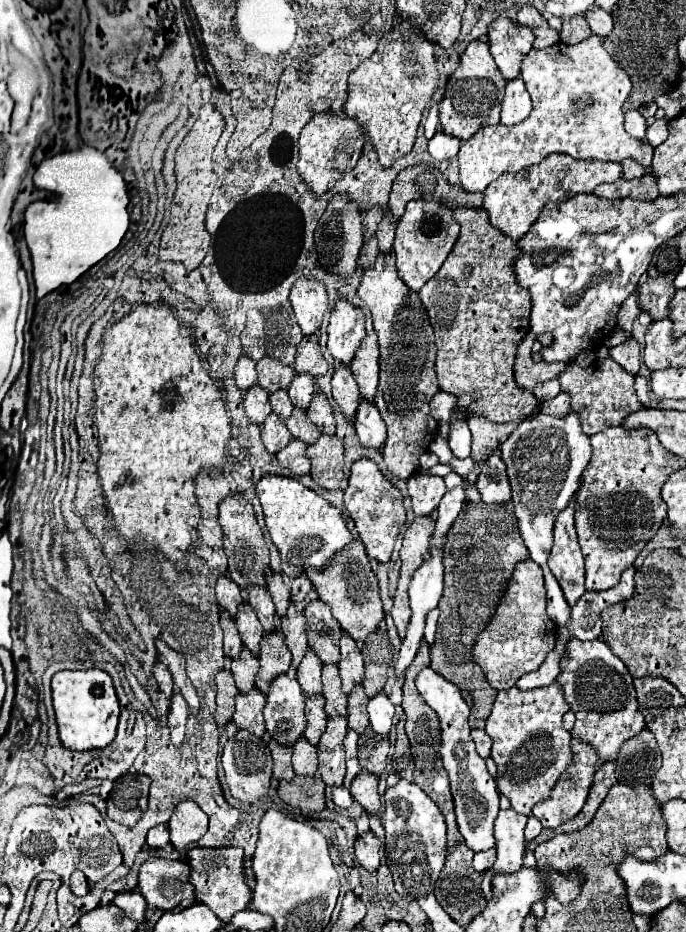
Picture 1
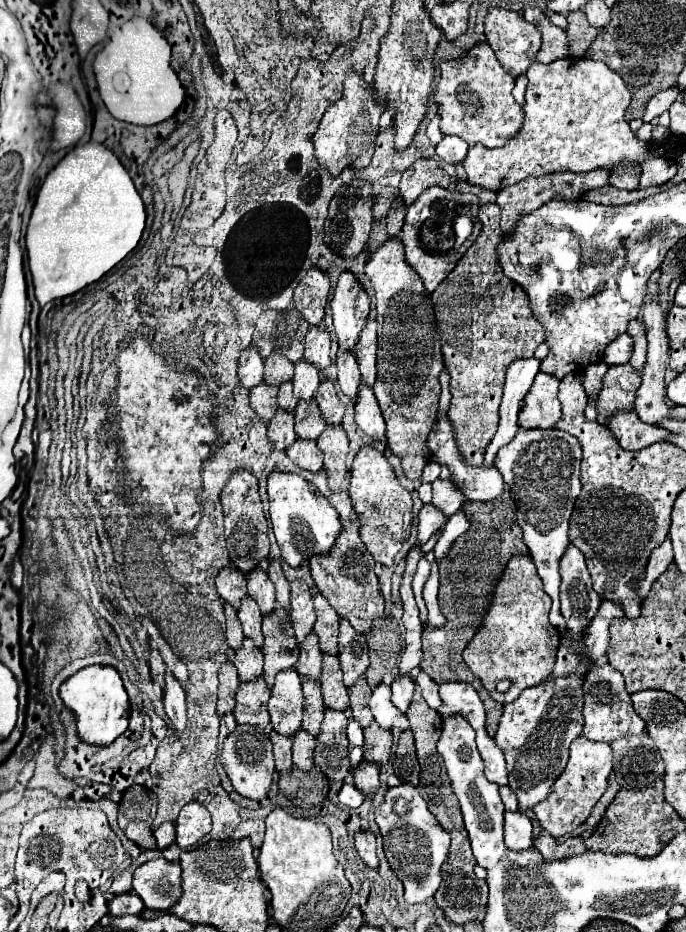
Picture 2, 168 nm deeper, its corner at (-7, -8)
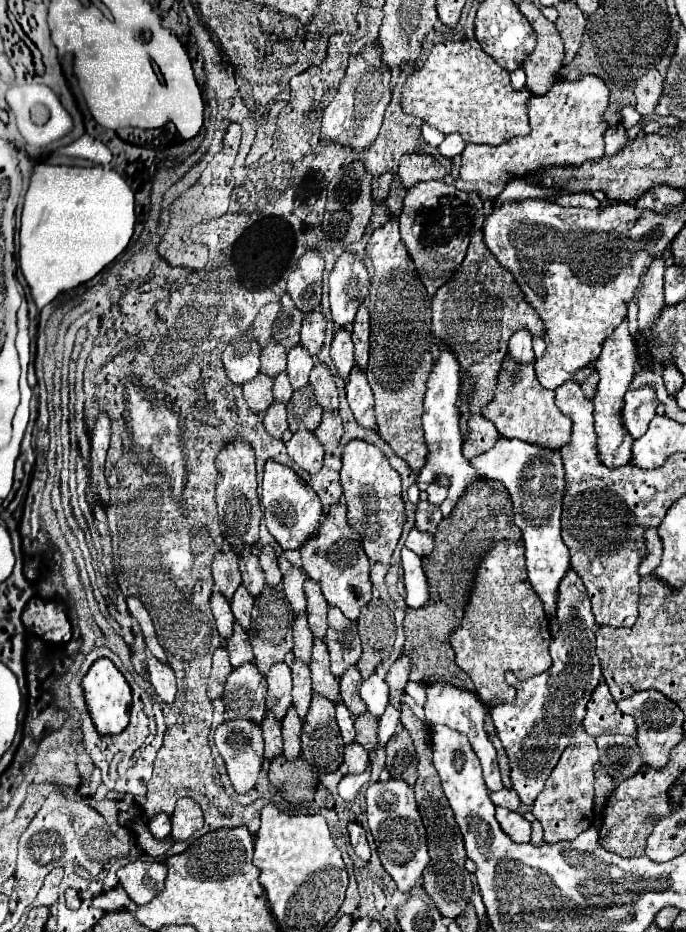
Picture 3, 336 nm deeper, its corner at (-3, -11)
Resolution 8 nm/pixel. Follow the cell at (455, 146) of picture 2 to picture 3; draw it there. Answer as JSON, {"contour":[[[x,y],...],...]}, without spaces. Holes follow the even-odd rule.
{"contour":[[[448,134],[448,136],[444,138],[444,142],[438,146],[438,152],[440,152],[444,158],[452,160],[454,156],[462,154],[464,148],[466,148],[466,142],[462,140],[460,134]]]}

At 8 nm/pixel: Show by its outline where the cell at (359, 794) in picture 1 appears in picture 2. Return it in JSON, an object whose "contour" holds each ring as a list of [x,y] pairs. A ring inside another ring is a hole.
{"contour":[[[366,759],[360,763],[360,767],[352,769],[352,777],[354,777],[354,785],[356,785],[364,795],[376,793],[378,785],[380,785],[376,763],[368,763]]]}

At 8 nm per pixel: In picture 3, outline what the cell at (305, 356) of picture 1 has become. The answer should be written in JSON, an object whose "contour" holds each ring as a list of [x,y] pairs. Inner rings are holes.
{"contour":[[[320,310],[308,312],[304,314],[304,322],[302,322],[302,340],[300,344],[312,354],[316,356],[324,344],[324,336],[326,336],[326,320],[322,316]]]}

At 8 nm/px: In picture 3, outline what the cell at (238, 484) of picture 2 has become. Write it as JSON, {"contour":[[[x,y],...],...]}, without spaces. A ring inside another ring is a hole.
{"contour":[[[244,440],[230,442],[216,458],[218,480],[216,480],[216,504],[220,516],[220,532],[228,546],[238,552],[246,546],[258,544],[258,526],[262,518],[260,500],[256,494],[256,468],[254,468],[254,450]]]}

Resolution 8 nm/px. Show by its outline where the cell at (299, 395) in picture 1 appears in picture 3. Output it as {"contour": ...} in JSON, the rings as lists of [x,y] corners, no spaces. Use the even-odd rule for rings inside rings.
{"contour":[[[296,346],[288,352],[288,378],[294,390],[308,386],[310,370],[314,368],[314,358],[302,346]]]}

